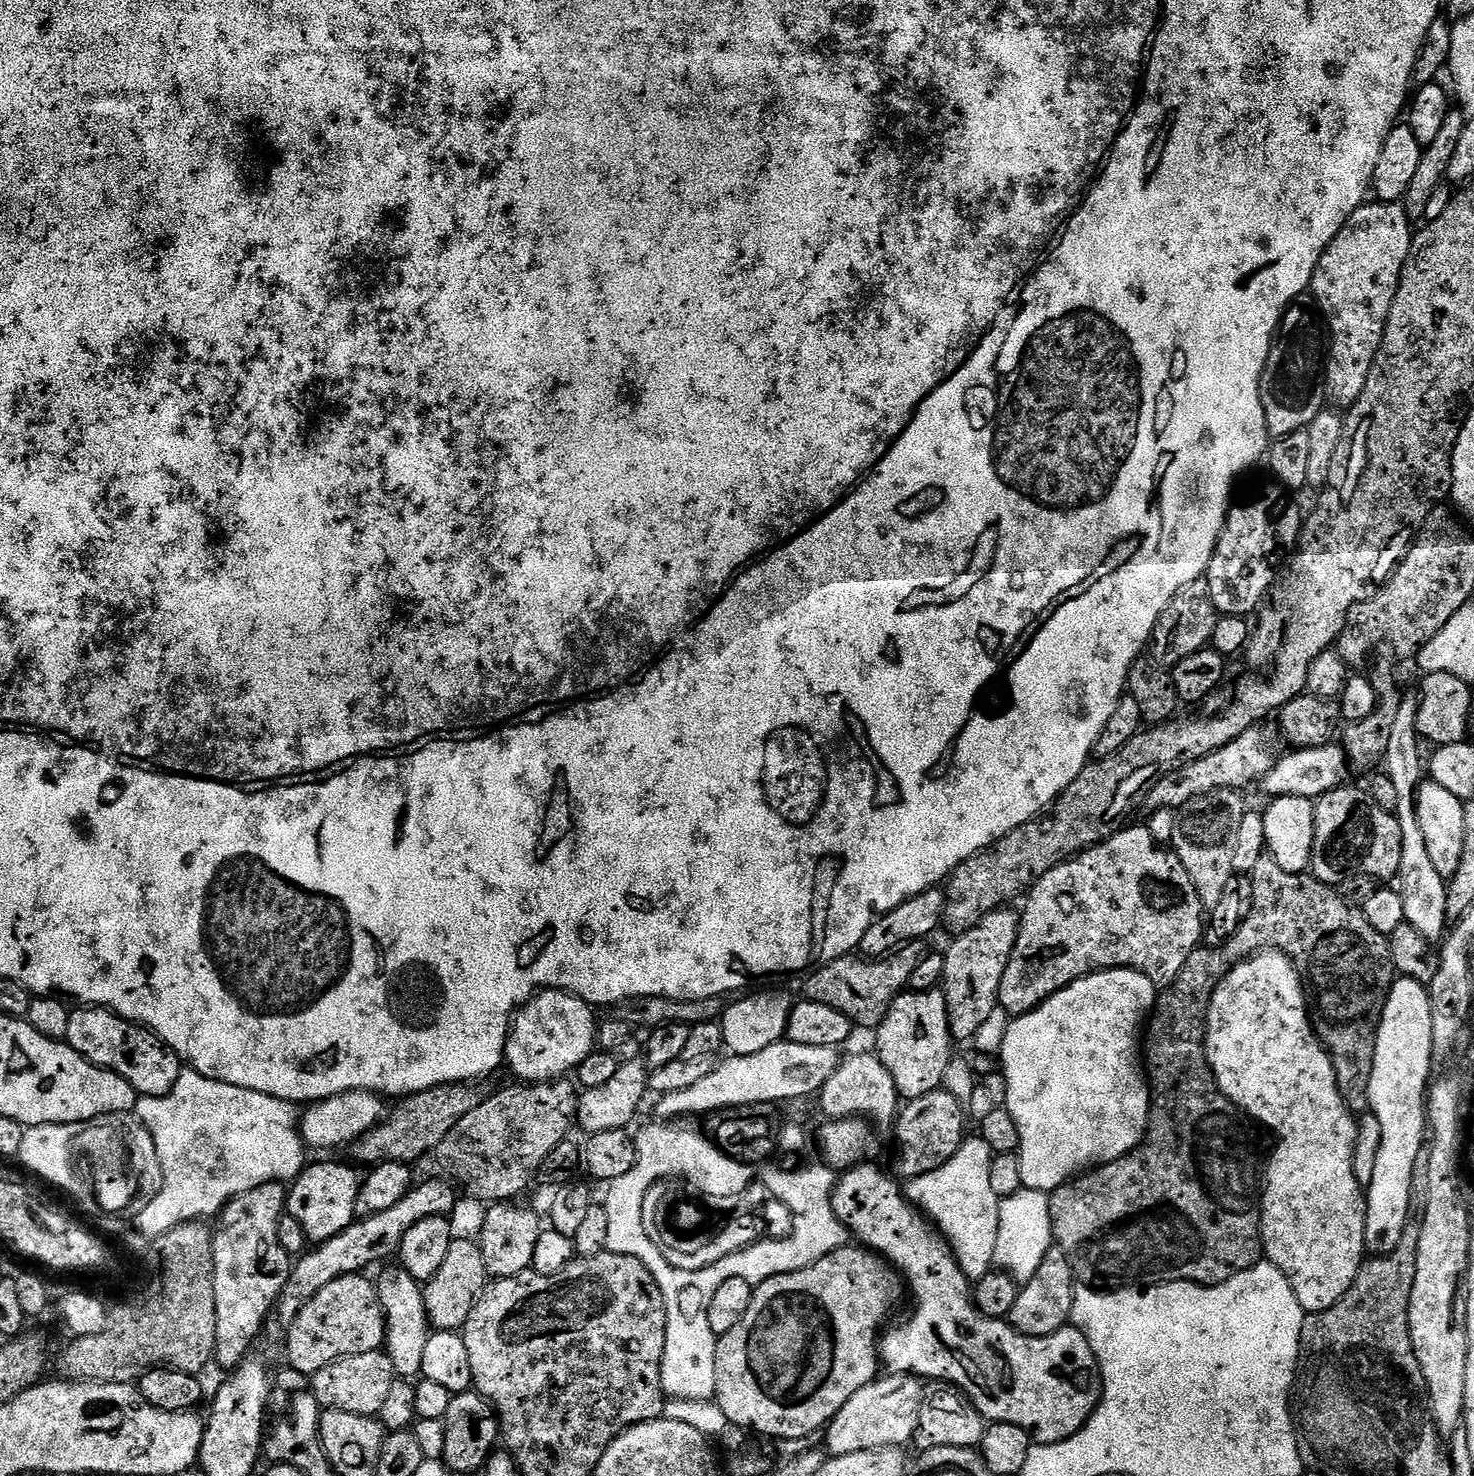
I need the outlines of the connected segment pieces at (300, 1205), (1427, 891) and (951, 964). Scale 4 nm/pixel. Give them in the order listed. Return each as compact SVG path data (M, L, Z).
M309 1163L303 1173L296 1177L287 1193L287 1215L298 1218L309 1241L319 1242L334 1238L334 1234L346 1230L357 1219L356 1203L361 1179L361 1173L356 1173L344 1164Z
M1405 691L1400 697L1398 714L1394 718L1394 726L1390 728L1390 746L1386 746L1386 754L1382 761L1382 768L1388 771L1388 780L1392 783L1392 792L1396 795L1394 815L1402 830L1402 862L1398 873L1398 891L1404 907L1404 919L1422 938L1433 942L1445 939L1449 931L1450 913L1446 906L1448 897L1448 881L1438 874L1430 853L1426 851L1426 834L1422 834L1422 826L1418 815L1418 789L1422 783L1422 760L1420 764L1420 744L1422 737L1416 731L1418 710L1421 697Z
M1011 907L999 908L986 914L974 930L955 937L944 952L944 978L942 991L948 1007L948 1021L953 1041L972 1042L986 1018L998 1007L1002 974L1010 962L1016 935L1020 929L1020 912Z

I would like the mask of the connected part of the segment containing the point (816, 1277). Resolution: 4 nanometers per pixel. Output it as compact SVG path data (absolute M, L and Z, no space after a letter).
M852 1247L839 1248L826 1254L821 1260L815 1260L813 1264L802 1270L771 1276L770 1279L755 1285L750 1310L746 1310L742 1322L738 1322L738 1326L734 1326L734 1330L730 1330L717 1339L716 1361L714 1362L714 1374L716 1375L714 1402L721 1408L729 1425L736 1427L737 1424L740 1428L749 1428L750 1431L757 1432L760 1436L773 1436L776 1440L804 1440L807 1436L814 1435L819 1428L820 1431L827 1429L828 1423L838 1414L838 1410L842 1410L842 1406L846 1406L850 1397L858 1394L858 1390L862 1390L862 1386L871 1384L873 1380L877 1379L882 1368L878 1351L878 1333L885 1327L884 1319L899 1306L900 1295L905 1295L906 1288L891 1264L877 1258L871 1251L865 1250L863 1247Z

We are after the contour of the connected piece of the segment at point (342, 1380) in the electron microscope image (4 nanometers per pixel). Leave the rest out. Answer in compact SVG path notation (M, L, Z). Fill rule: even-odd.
M381 1350L370 1354L350 1354L322 1366L310 1378L310 1390L316 1396L321 1409L346 1410L346 1414L362 1414L379 1417L390 1386L398 1379L388 1353Z

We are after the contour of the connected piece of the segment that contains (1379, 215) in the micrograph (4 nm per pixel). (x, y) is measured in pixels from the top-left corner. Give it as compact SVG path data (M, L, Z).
M1365 202L1358 210L1354 210L1354 214L1350 214L1350 218L1342 226L1342 230L1338 230L1334 242L1330 242L1330 246L1326 246L1326 250L1314 270L1310 296L1313 296L1311 299L1314 301L1315 307L1319 308L1323 315L1330 337L1326 396L1331 403L1333 400L1337 404L1333 404L1337 409L1347 410L1356 404L1366 386L1366 378L1370 378L1370 366L1374 366L1374 358L1378 354L1380 343L1384 337L1390 306L1396 297L1396 291L1400 285L1400 275L1406 266L1406 258L1412 249L1413 235L1414 228L1409 221L1403 203Z

